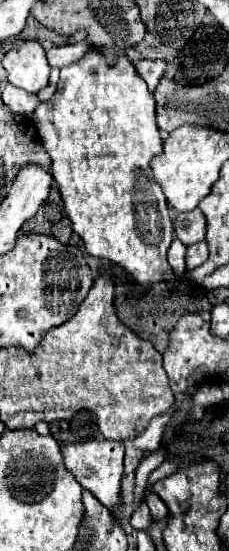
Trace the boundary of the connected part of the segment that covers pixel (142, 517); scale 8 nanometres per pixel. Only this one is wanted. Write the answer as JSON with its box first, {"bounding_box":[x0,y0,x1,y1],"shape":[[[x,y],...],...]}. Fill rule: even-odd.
{"bounding_box":[131,502,153,530],"shape":[[[143,502],[143,504],[133,512],[133,516],[131,516],[131,526],[133,526],[135,530],[147,530],[151,524],[153,524],[153,520],[151,520],[149,508],[147,508],[147,504]]]}

